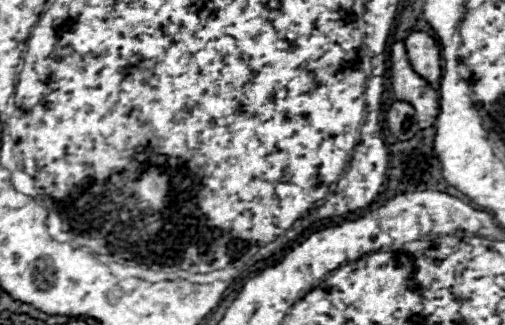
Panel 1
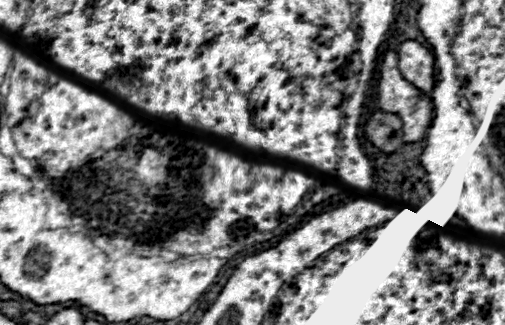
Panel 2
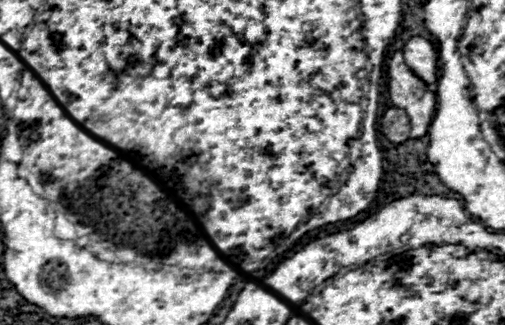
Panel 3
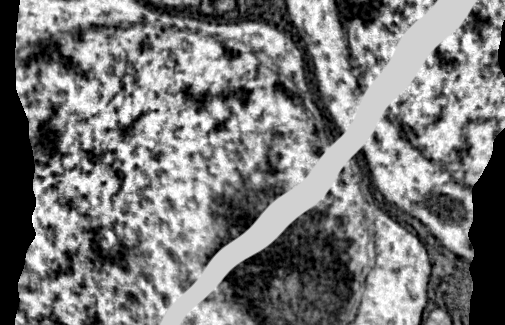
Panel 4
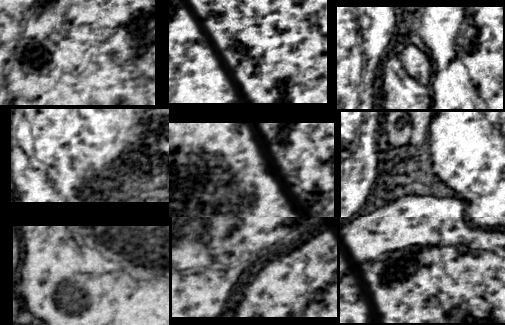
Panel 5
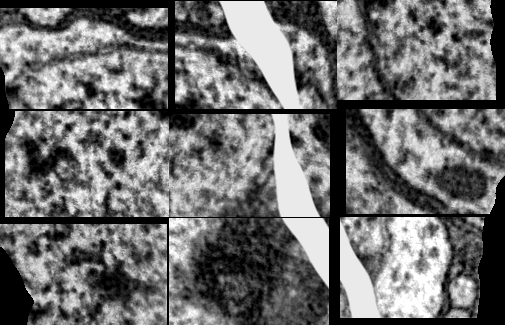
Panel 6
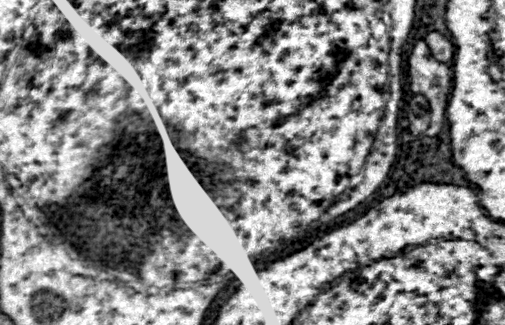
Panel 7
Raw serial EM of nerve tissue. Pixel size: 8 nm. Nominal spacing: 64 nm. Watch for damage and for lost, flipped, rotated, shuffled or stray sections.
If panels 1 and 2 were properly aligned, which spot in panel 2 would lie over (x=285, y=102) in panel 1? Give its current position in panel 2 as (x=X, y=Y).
(x=259, y=117)

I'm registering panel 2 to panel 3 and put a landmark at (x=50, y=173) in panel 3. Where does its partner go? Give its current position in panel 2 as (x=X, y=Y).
(x=44, y=164)

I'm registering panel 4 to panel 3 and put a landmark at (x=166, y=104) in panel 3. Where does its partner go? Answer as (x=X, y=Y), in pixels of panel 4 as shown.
(x=166, y=225)

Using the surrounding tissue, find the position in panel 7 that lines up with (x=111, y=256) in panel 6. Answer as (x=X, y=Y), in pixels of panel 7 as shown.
(x=172, y=36)

